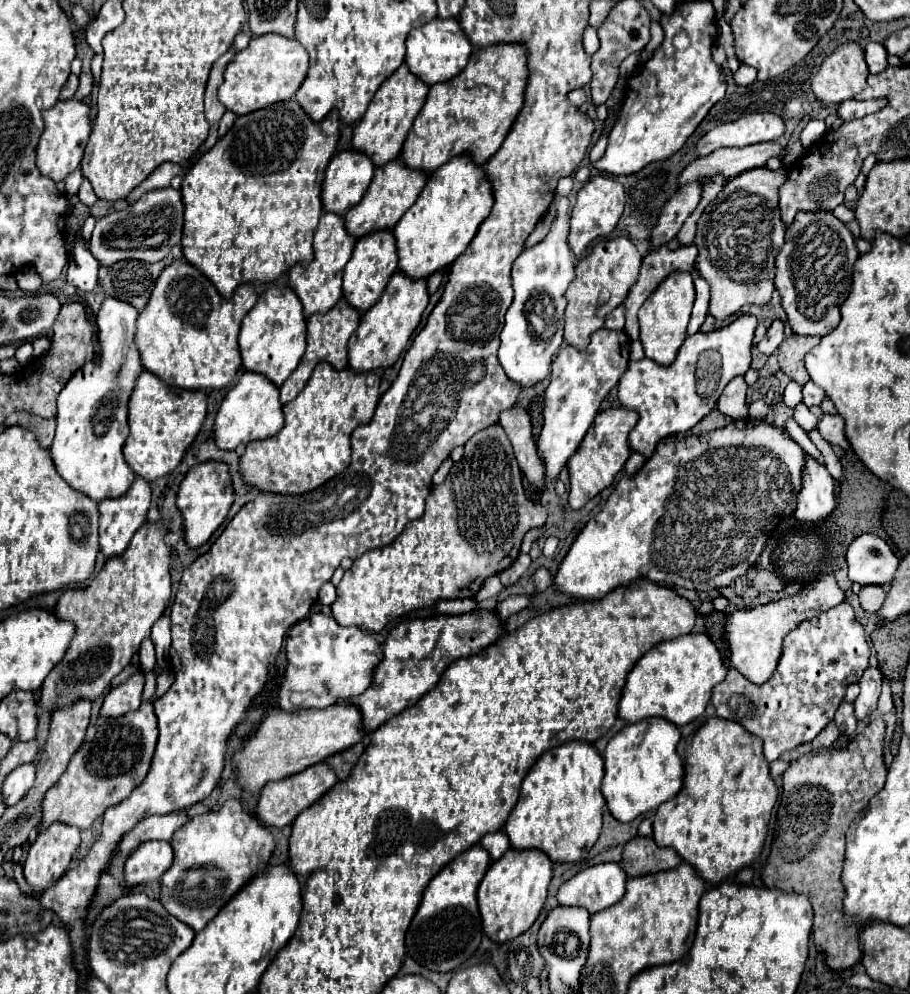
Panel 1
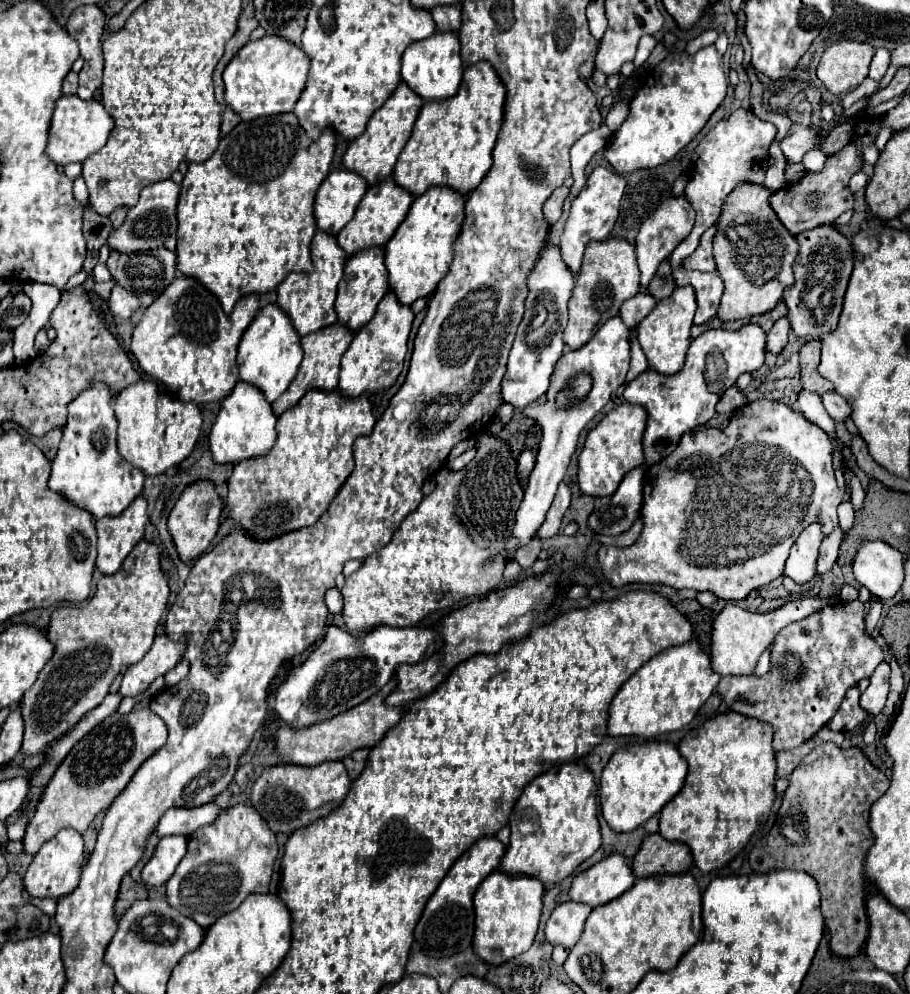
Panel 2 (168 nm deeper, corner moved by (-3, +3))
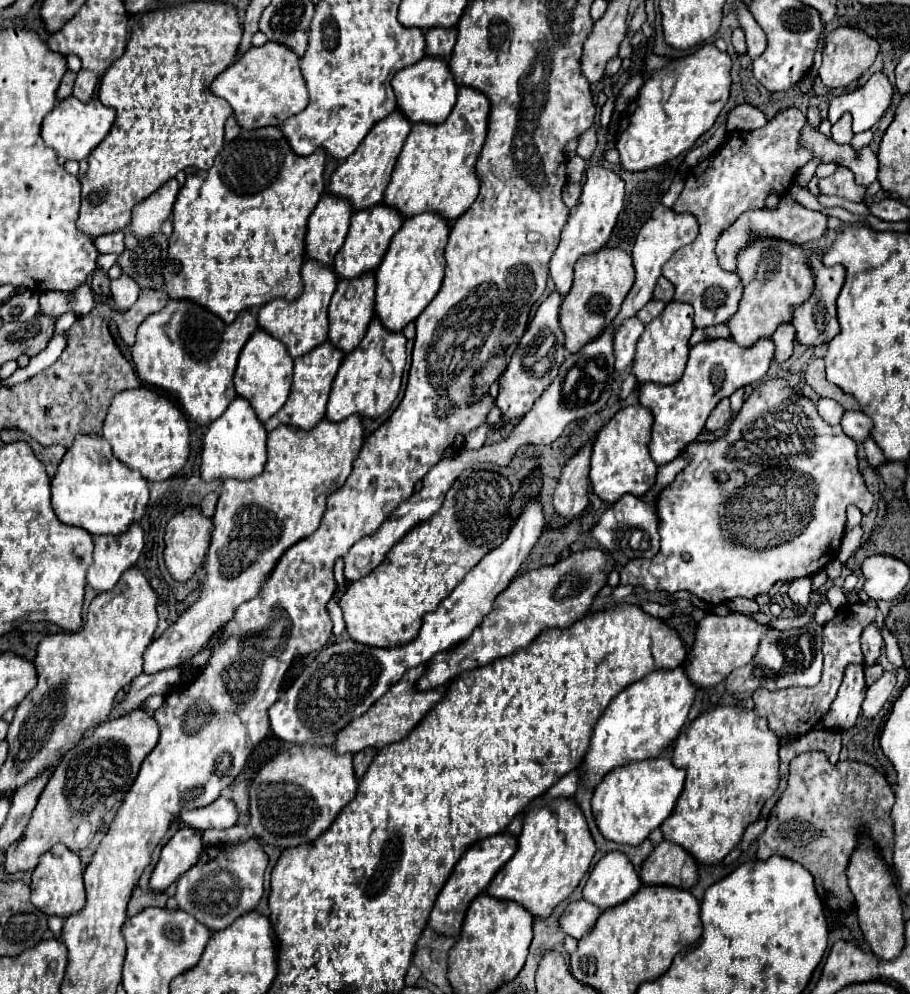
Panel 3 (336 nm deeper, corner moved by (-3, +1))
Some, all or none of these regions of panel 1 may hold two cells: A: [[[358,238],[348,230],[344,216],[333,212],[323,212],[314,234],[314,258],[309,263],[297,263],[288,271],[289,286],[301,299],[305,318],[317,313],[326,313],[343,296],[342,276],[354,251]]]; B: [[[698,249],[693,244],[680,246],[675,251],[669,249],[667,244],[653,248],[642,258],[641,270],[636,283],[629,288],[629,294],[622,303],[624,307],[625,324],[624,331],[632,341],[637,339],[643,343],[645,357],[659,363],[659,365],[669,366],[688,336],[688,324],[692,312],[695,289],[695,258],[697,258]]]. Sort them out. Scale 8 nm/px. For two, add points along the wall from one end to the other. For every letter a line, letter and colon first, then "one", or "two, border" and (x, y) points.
A: one
B: two, border (694, 273), (691, 271), (674, 270), (656, 286), (637, 311), (640, 338)

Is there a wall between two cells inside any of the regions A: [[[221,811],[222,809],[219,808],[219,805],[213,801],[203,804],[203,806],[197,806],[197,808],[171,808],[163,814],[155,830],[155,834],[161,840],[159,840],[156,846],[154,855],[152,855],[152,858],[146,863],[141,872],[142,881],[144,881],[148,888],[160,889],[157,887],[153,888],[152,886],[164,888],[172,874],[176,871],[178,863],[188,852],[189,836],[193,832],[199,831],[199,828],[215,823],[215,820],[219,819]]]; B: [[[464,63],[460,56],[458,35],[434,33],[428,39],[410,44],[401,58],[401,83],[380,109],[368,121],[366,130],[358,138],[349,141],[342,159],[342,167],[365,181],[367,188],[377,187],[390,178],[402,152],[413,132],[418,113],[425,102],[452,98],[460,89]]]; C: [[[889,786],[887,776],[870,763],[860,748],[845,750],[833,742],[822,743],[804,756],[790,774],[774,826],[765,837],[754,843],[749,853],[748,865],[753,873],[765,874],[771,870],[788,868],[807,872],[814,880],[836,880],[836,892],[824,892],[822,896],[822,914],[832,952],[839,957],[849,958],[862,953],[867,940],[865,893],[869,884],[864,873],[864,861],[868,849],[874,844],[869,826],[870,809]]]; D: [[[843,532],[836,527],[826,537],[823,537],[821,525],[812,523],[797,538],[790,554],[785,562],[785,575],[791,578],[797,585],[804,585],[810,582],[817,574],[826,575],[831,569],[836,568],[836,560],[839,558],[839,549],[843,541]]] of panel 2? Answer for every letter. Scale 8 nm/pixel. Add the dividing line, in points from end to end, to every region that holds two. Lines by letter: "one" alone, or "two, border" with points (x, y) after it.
A: two, border (188, 837), (183, 834), (170, 834), (165, 835), (161, 839)
B: two, border (401, 81), (413, 91), (424, 102)
C: one
D: two, border (823, 537), (819, 544), (816, 558), (815, 568), (817, 573)

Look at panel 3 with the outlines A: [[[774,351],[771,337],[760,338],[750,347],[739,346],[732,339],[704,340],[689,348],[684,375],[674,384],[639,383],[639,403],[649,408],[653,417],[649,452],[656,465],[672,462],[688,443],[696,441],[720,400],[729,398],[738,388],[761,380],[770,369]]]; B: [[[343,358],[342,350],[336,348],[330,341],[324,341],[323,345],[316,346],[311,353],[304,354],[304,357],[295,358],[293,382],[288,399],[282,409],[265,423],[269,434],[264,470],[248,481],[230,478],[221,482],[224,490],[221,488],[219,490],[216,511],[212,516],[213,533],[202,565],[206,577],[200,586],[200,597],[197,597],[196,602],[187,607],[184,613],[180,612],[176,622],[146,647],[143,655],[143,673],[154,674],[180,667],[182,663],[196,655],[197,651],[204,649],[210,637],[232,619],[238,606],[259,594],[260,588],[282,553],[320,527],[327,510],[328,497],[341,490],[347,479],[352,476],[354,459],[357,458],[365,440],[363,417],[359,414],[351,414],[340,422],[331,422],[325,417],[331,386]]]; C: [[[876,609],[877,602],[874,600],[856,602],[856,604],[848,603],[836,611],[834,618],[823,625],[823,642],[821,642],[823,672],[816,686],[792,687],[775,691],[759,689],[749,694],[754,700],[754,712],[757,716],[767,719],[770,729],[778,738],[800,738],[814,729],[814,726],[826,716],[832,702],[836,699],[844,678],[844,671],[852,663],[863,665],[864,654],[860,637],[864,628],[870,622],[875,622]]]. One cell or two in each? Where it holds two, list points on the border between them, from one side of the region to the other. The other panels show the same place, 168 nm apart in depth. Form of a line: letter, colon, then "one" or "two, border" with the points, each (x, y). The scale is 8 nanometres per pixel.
A: one
B: two, border (324, 418), (321, 418), (308, 429), (289, 423), (280, 423), (269, 432)
C: one

